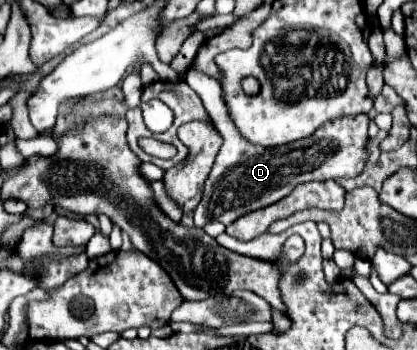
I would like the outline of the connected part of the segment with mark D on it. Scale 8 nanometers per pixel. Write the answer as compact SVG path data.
M188 69L186 83L200 95L206 111L214 119L214 127L224 137L222 149L214 161L214 167L206 179L204 195L194 209L194 225L202 229L210 221L222 221L226 225L234 223L238 217L268 207L282 197L286 197L296 185L308 181L326 181L340 177L356 177L366 163L366 139L368 139L368 117L340 117L324 123L314 135L282 145L282 147L260 147L246 143L234 123L228 119L224 101L220 95L220 85L204 71Z

